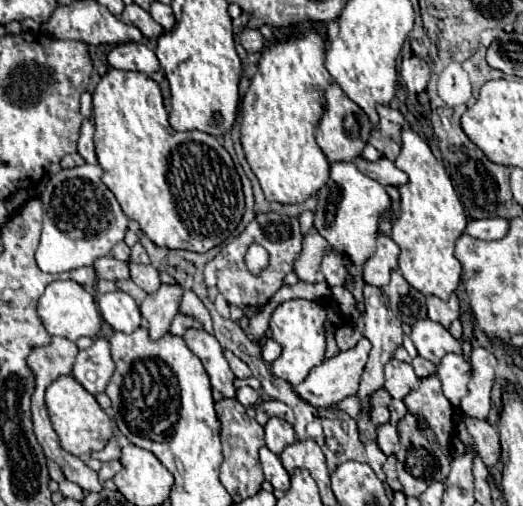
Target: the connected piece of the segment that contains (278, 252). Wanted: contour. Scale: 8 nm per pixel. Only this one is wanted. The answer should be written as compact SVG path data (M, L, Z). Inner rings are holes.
M279 212L257 214L257 218L241 232L241 236L237 236L233 242L229 242L211 262L207 262L205 284L217 286L229 304L235 304L235 306L259 304L259 306L263 306L283 286L285 276L293 270L295 260L301 254L301 246L303 246L303 234L301 234L297 216L285 216ZM255 242L265 246L269 252L269 266L259 276L249 274L243 264L243 256L245 256L247 248Z

